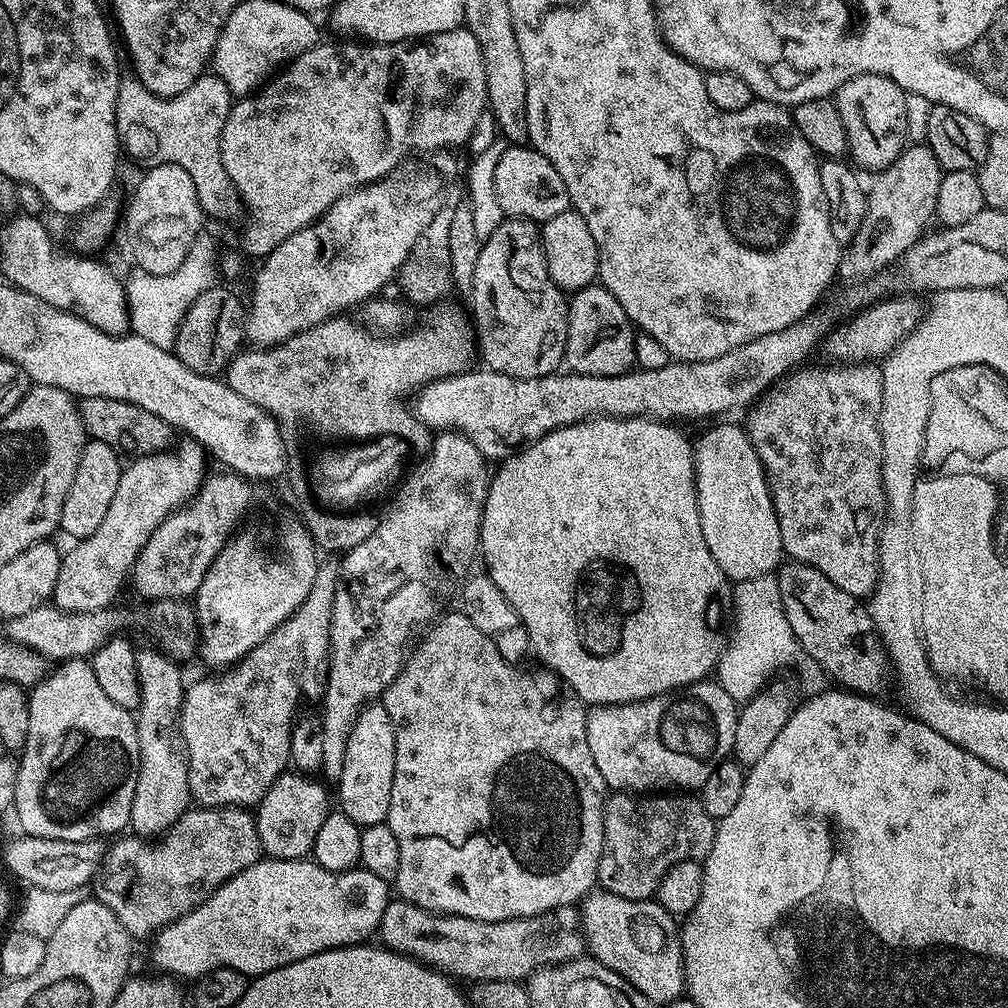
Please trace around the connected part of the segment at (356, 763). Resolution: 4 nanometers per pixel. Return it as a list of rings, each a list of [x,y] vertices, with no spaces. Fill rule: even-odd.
[[[368,702],[357,714],[345,748],[345,766],[338,783],[339,811],[345,812],[355,824],[382,824],[390,810],[390,786],[394,782],[396,728],[390,722],[383,703]]]

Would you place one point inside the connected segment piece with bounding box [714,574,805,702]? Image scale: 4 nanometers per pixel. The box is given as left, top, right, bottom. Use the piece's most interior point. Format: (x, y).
(762, 643)

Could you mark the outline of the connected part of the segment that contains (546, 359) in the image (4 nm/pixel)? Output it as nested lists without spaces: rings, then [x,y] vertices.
[[[505,218],[490,233],[488,238],[481,243],[480,253],[478,254],[478,266],[474,266],[474,278],[472,279],[470,299],[472,299],[472,312],[470,308],[470,316],[474,321],[478,356],[479,359],[484,359],[481,361],[487,367],[491,368],[492,371],[510,374],[514,378],[538,378],[539,376],[553,375],[565,363],[564,351],[566,350],[566,334],[568,333],[568,300],[566,299],[565,293],[552,281],[548,273],[548,263],[544,257],[544,241],[537,221]]]

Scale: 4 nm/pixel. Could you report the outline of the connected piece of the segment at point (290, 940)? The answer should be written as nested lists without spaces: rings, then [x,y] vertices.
[[[261,858],[231,876],[185,916],[179,916],[173,924],[159,929],[152,944],[152,960],[161,973],[171,973],[173,977],[191,982],[219,965],[236,968],[248,978],[263,976],[272,968],[281,968],[283,964],[313,956],[327,948],[363,941],[367,932],[375,933],[390,899],[388,888],[390,892],[389,881],[363,866],[332,872],[312,858]]]

